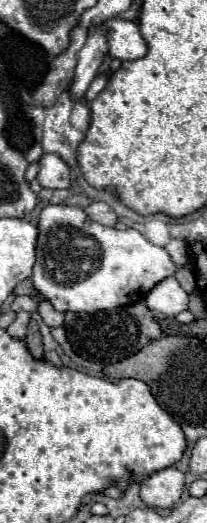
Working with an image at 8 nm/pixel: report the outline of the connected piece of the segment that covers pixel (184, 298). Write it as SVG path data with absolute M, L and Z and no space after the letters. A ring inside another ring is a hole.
M168 277L160 281L160 285L156 285L144 301L148 309L170 317L182 313L188 307L188 293L180 287L180 283L174 277Z

